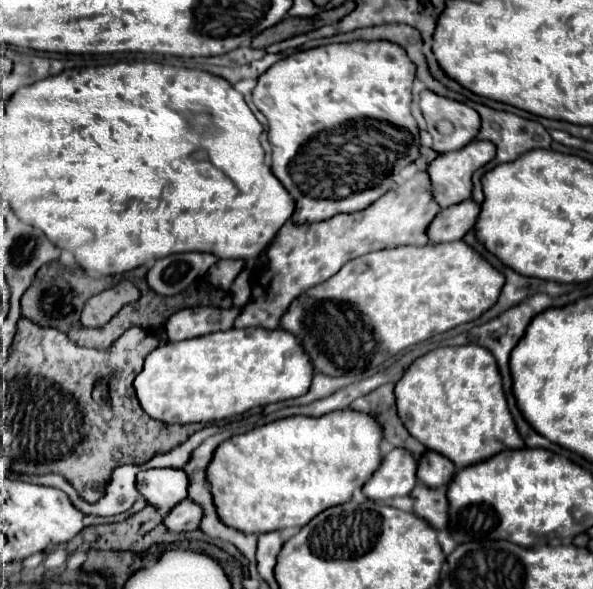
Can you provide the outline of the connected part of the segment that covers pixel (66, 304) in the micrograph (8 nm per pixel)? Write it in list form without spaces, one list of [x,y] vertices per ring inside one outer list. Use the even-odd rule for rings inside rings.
[[[49,262],[39,270],[31,288],[23,294],[21,310],[23,310],[23,316],[35,324],[51,326],[51,328],[65,332],[69,336],[69,340],[75,342],[77,346],[107,350],[125,330],[129,330],[135,324],[105,324],[103,328],[85,328],[81,324],[79,316],[81,316],[85,300],[93,294],[93,290],[103,290],[103,288],[105,288],[103,280],[95,280],[95,278],[87,276],[85,272],[67,270],[61,266],[61,262]]]

